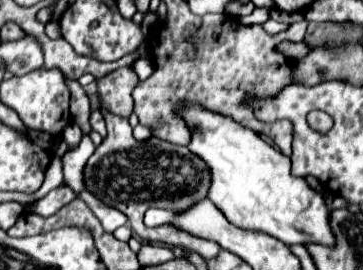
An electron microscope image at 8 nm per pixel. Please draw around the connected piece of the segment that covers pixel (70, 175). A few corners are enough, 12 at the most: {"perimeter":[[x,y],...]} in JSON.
{"perimeter":[[85,135],[77,149],[63,157],[65,183],[79,195],[85,189],[81,177],[85,161],[95,145]]}

